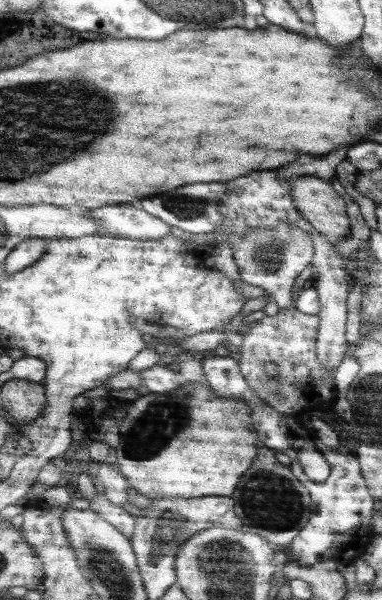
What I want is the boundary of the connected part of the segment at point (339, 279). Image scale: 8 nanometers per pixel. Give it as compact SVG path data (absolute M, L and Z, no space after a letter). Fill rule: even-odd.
M299 219L296 225L300 231L307 233L311 239L312 244L312 259L310 267L312 269L314 280L314 290L317 292L318 301L320 304L319 312L317 313L317 328L316 336L314 336L315 344L314 350L316 353L316 359L320 365L322 365L325 372L323 374L331 374L338 366L338 363L345 355L345 328L347 318L347 297L351 280L344 271L344 261L334 245L324 242L321 235L312 229L312 226L308 222Z

